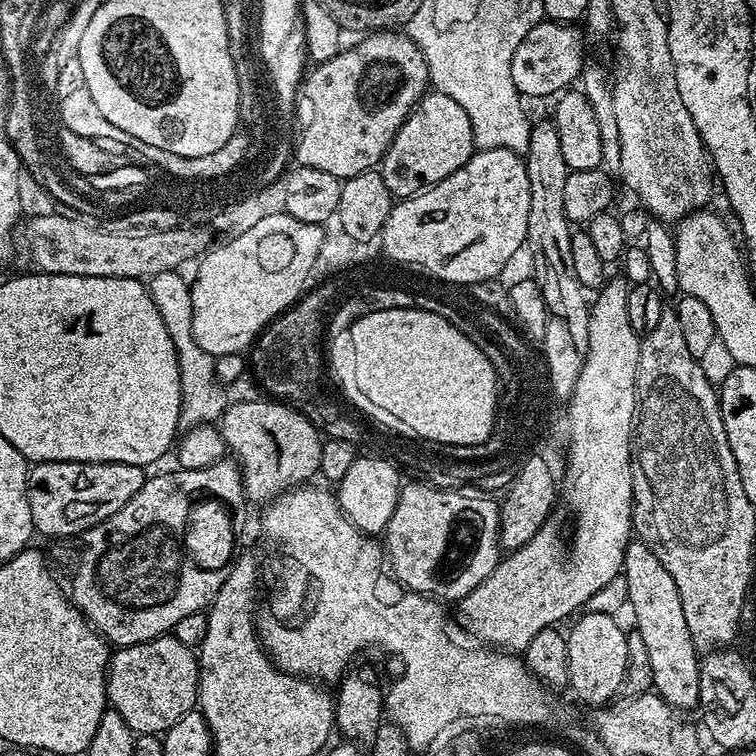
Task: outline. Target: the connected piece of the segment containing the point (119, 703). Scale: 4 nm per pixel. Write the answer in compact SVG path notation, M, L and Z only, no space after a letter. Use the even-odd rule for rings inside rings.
M171 634L154 638L145 644L116 648L108 661L108 702L111 711L122 714L126 726L134 733L163 734L173 728L187 712L197 707L200 698L200 661L197 653Z

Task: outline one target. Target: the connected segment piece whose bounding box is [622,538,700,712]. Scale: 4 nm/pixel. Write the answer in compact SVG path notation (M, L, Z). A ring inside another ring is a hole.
M639 538L629 543L622 575L626 580L627 602L634 606L636 613L635 629L648 651L656 694L672 708L683 712L695 709L700 699L700 656L686 623L674 578L662 566L652 547Z

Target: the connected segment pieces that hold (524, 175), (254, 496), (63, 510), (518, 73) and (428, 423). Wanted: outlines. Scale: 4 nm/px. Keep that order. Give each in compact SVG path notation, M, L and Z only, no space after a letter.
M486 148L472 153L472 157L467 160L462 167L454 170L442 182L432 185L431 188L420 193L419 196L410 196L393 203L390 218L386 218L384 231L382 233L382 244L388 248L392 256L400 257L404 260L427 261L428 267L432 271L440 273L441 276L448 277L451 280L477 280L485 277L491 281L495 279L506 266L506 264L515 256L519 248L522 248L527 241L528 231L526 223L530 210L530 184L529 174L525 168L523 157L508 148Z
M240 400L229 403L218 421L218 429L240 466L244 494L249 501L263 506L282 492L304 486L320 471L322 433L311 420L286 404L264 400Z
M36 462L28 469L28 500L33 526L44 536L79 537L94 525L110 519L138 490L146 472L139 464L122 462Z
M547 18L540 21L518 42L514 50L514 62L510 62L510 78L514 78L514 86L521 97L552 96L563 93L571 80L581 79L586 59L584 59L584 40L586 36L575 23L559 24L557 20Z
M394 308L378 310L357 318L352 323L350 337L352 336L352 364L356 367L356 388L359 395L367 400L373 408L381 408L385 414L398 418L402 424L426 430L427 436L437 436L440 442L481 442L491 438L492 430L496 424L498 409L498 377L495 368L487 360L486 355L464 334L451 324L446 317L428 313L426 310L416 308Z

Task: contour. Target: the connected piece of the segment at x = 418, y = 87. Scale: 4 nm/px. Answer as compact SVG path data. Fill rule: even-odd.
M374 31L358 40L353 48L345 47L337 56L315 65L313 72L307 73L302 95L312 103L312 117L304 129L299 129L294 144L294 160L299 167L326 170L326 174L334 174L341 182L354 174L371 172L383 161L397 130L430 88L426 58L403 31Z

